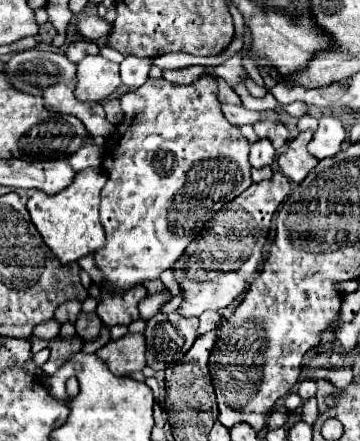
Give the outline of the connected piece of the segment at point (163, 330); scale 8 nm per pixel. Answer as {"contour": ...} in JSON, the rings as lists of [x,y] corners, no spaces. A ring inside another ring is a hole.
{"contour":[[[157,313],[147,321],[147,365],[161,371],[167,365],[179,363],[197,339],[197,317],[181,317],[173,313]]]}

